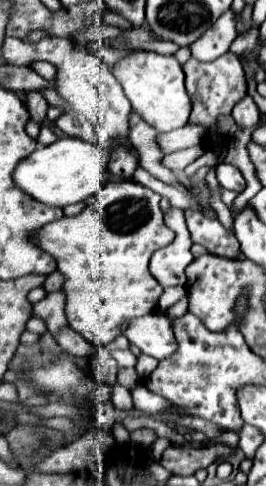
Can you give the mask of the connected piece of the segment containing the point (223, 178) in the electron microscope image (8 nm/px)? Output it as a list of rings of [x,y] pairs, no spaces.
[[[217,164],[217,180],[221,182],[223,188],[233,190],[233,192],[245,190],[245,184],[247,184],[243,174],[235,166],[229,166],[229,164]]]

